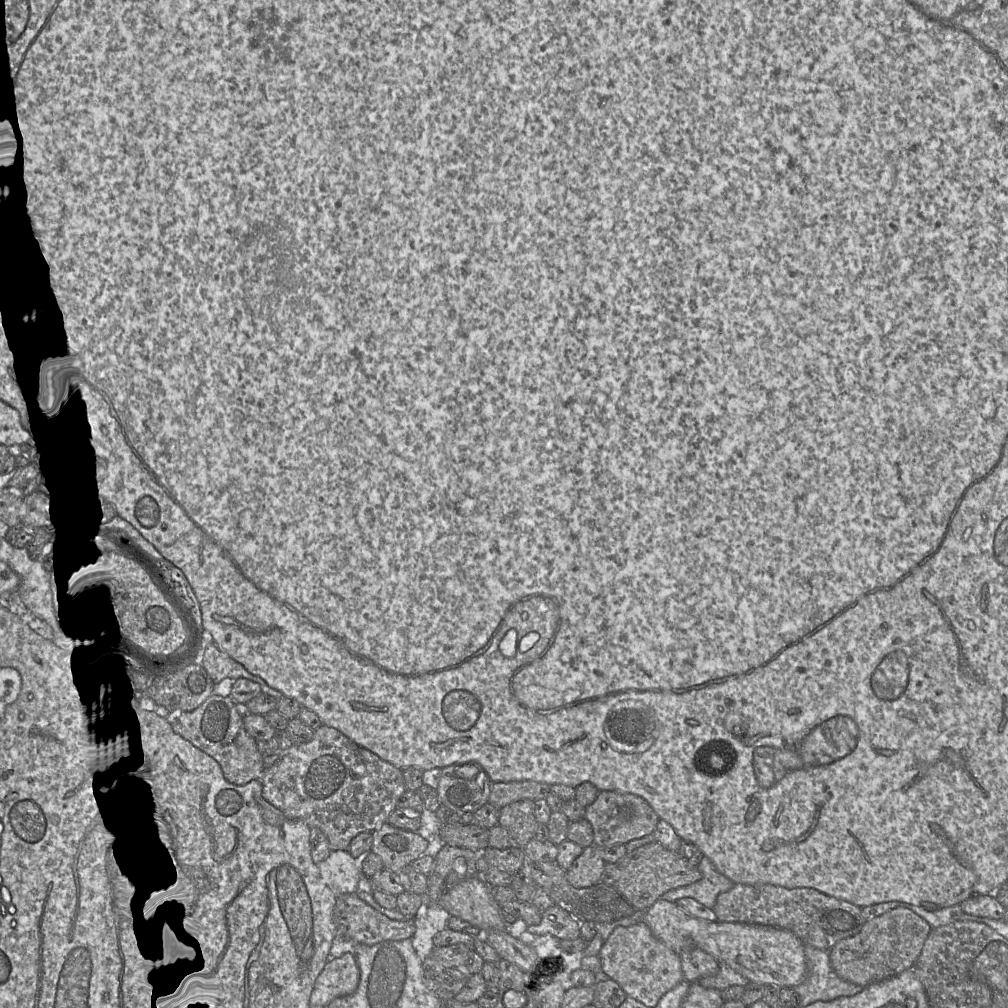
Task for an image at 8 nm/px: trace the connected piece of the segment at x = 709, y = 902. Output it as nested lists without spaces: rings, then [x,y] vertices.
[[[703,856],[698,868],[702,873],[700,880],[669,890],[660,899],[676,902],[678,899],[689,897],[713,910],[717,897],[730,890],[735,884],[721,874],[706,856]]]

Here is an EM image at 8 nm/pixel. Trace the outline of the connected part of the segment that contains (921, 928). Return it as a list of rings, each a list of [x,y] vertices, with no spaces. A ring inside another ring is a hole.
[[[891,909],[866,920],[856,935],[836,943],[829,951],[831,967],[841,979],[862,987],[895,977],[915,965],[931,929],[930,924],[912,910]]]

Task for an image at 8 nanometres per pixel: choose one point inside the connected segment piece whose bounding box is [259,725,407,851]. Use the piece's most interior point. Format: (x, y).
(330, 782)

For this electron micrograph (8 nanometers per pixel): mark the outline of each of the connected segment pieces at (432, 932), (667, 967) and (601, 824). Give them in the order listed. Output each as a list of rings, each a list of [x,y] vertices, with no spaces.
[[[427,892],[422,895],[422,900],[413,919],[416,929],[411,940],[419,958],[425,960],[435,949],[434,936],[448,928],[448,920],[451,915],[438,903],[431,902]]]
[[[644,923],[617,927],[599,952],[603,973],[617,982],[627,996],[647,1007],[654,1007],[661,997],[684,980],[677,953],[658,940]]]
[[[600,791],[595,801],[585,807],[585,816],[593,828],[594,845],[604,849],[642,838],[655,831],[660,818],[640,796],[617,791]]]

